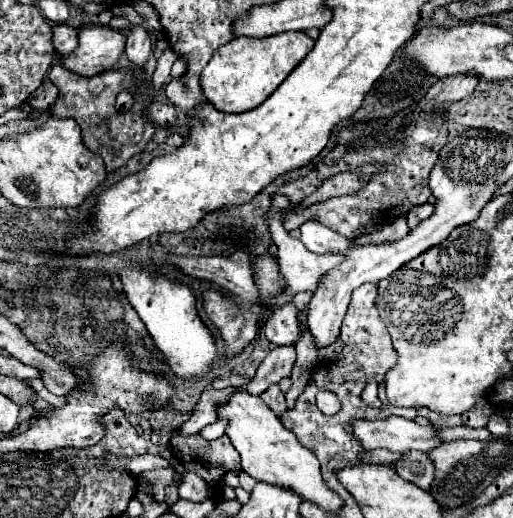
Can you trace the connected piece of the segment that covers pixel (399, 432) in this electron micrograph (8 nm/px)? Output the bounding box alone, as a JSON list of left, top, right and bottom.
[352,416,442,454]

